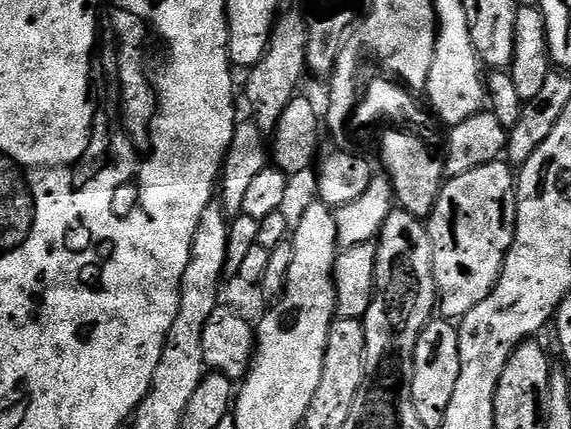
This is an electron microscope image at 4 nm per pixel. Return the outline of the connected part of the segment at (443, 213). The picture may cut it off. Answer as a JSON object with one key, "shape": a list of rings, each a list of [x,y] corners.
{"shape":[[[504,160],[475,167],[475,171],[450,177],[442,184],[433,214],[427,218],[437,304],[442,318],[465,317],[467,311],[491,295],[501,278],[516,226],[517,179]]]}

